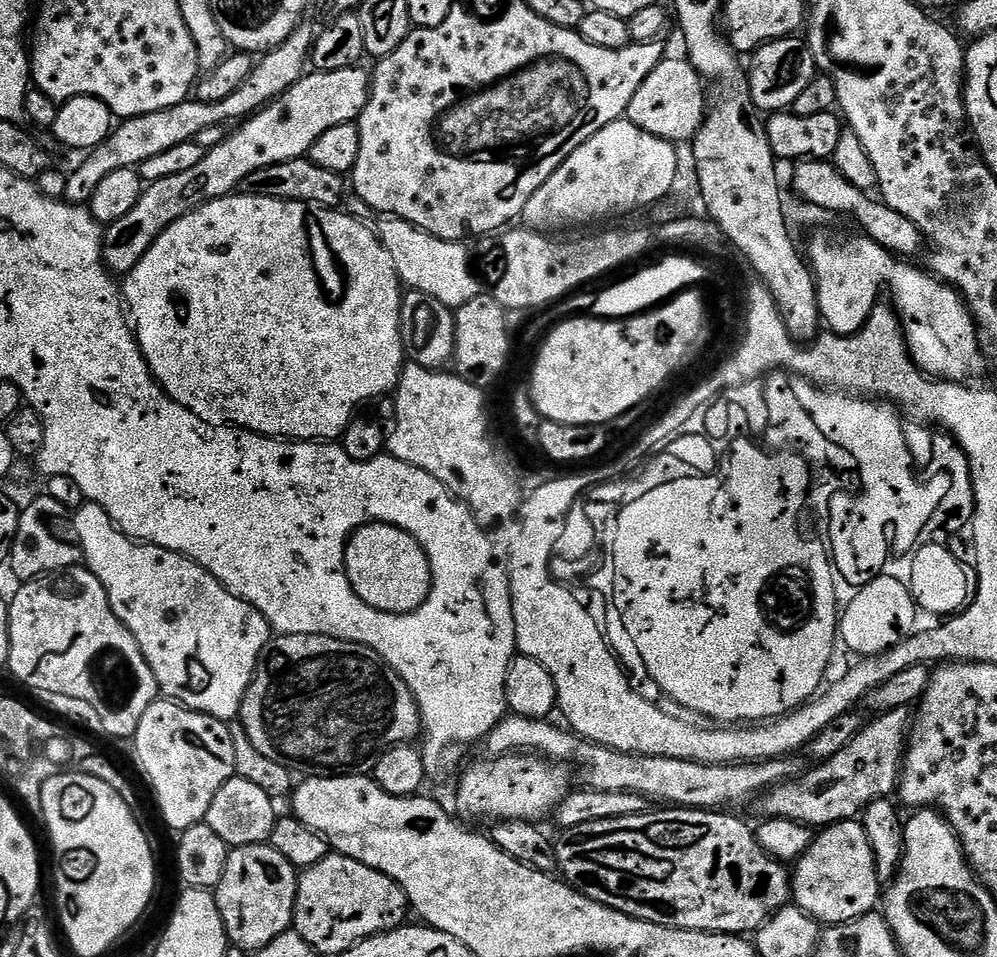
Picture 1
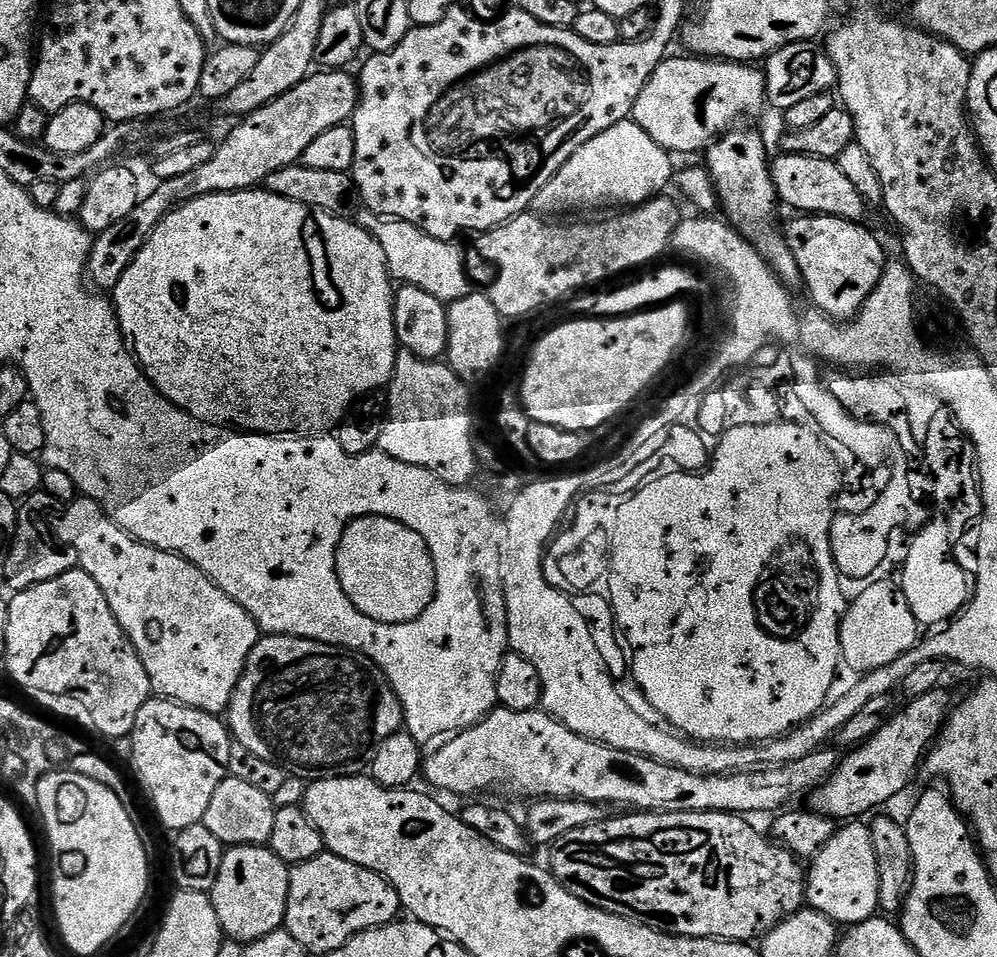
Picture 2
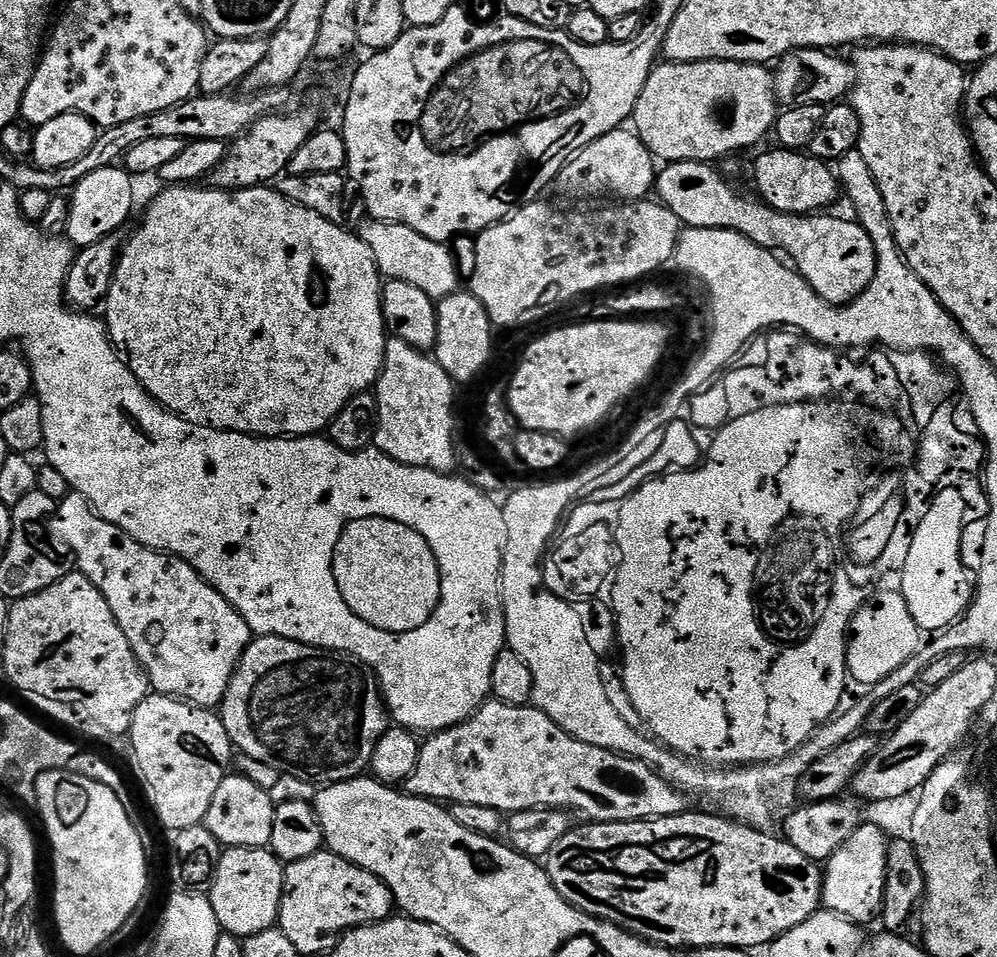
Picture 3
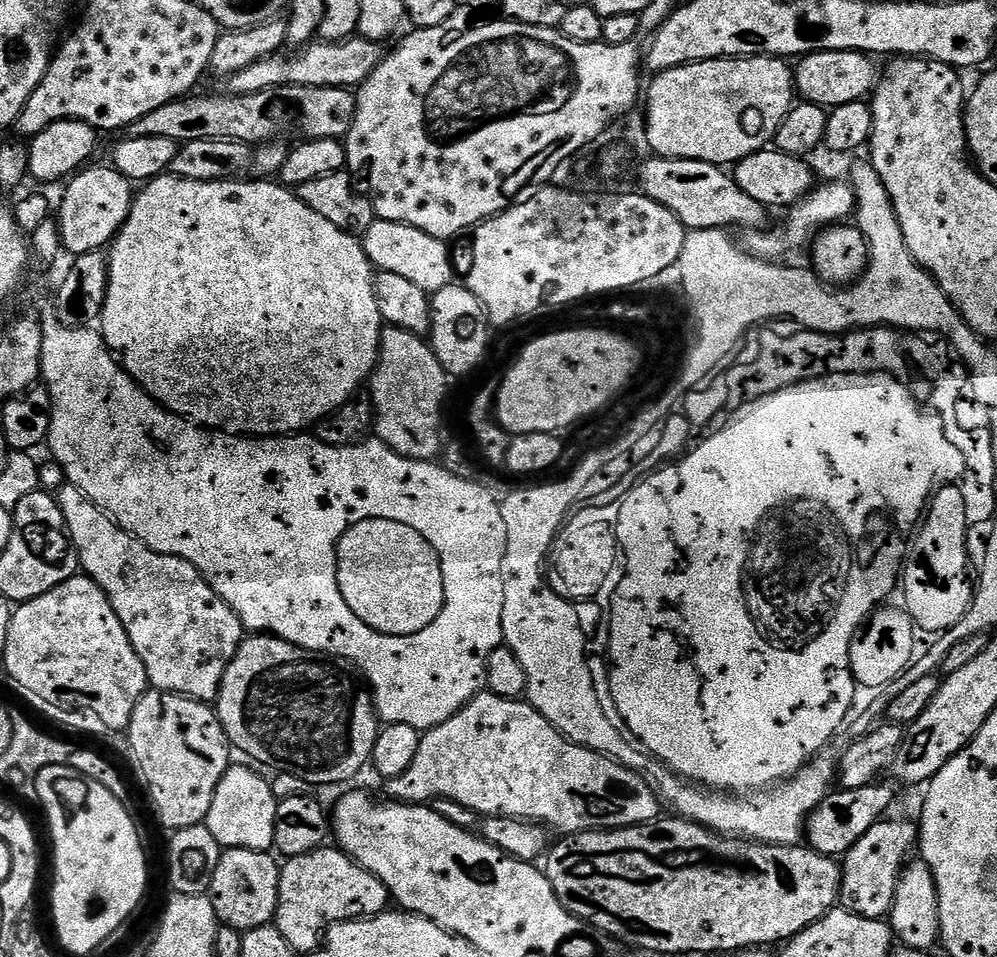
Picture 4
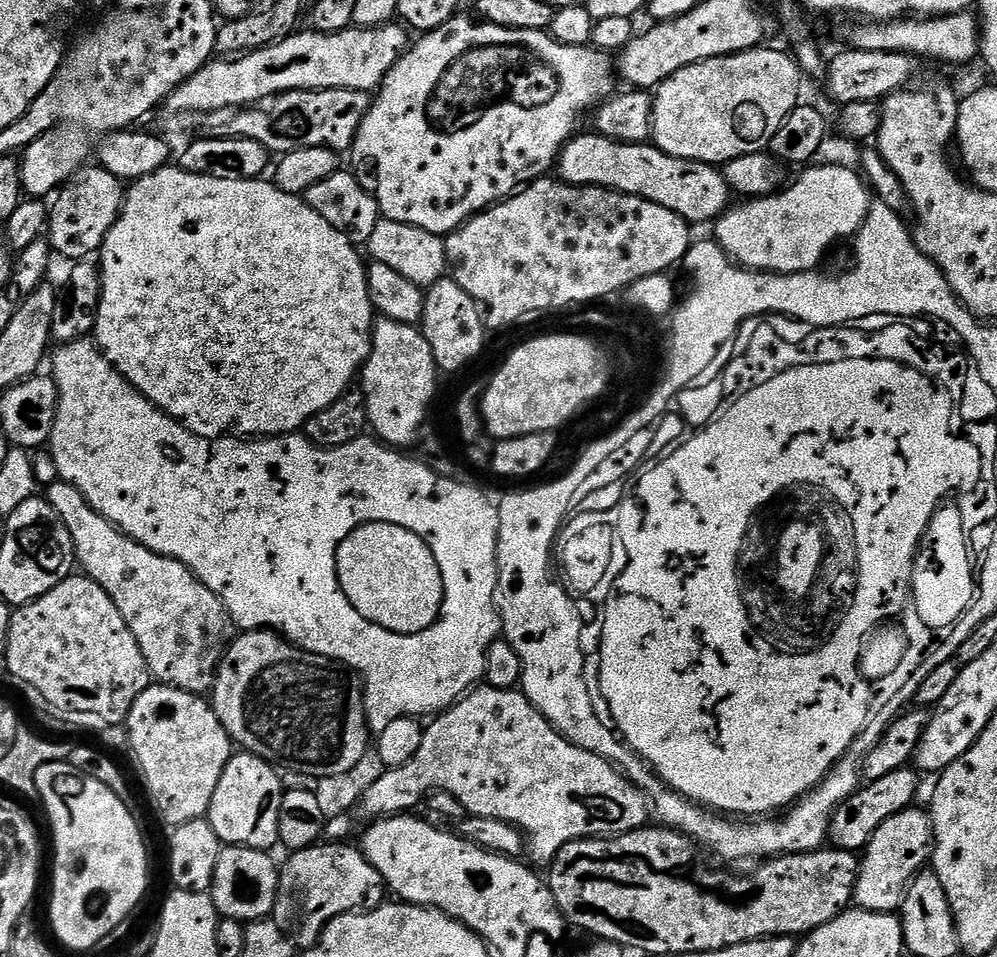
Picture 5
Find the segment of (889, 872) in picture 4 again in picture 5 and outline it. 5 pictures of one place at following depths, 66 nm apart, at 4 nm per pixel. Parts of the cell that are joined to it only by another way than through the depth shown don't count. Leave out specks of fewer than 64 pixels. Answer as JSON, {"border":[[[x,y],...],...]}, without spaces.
{"border":[[[920,806],[902,810],[894,814],[894,818],[886,818],[886,822],[874,830],[874,838],[870,838],[868,845],[862,849],[855,907],[866,912],[899,913],[912,880],[925,871],[929,863],[932,845],[932,818]]]}

